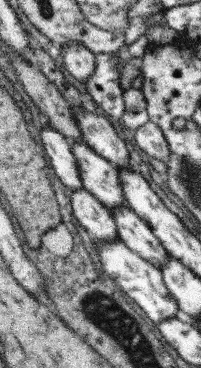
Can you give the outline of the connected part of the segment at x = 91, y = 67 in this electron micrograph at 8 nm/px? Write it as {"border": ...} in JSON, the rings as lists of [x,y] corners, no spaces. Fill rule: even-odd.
{"border":[[[80,42],[68,44],[62,49],[64,68],[70,73],[74,80],[86,84],[88,78],[96,70],[95,54],[90,52]]]}

